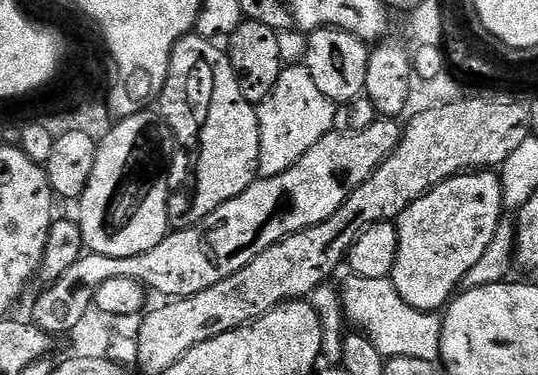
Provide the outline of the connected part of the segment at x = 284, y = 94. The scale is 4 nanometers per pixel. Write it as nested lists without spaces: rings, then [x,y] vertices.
[[[304,64],[284,66],[274,91],[256,108],[262,149],[259,154],[259,175],[265,177],[283,173],[321,137],[334,130],[336,106],[314,84],[312,74]]]

